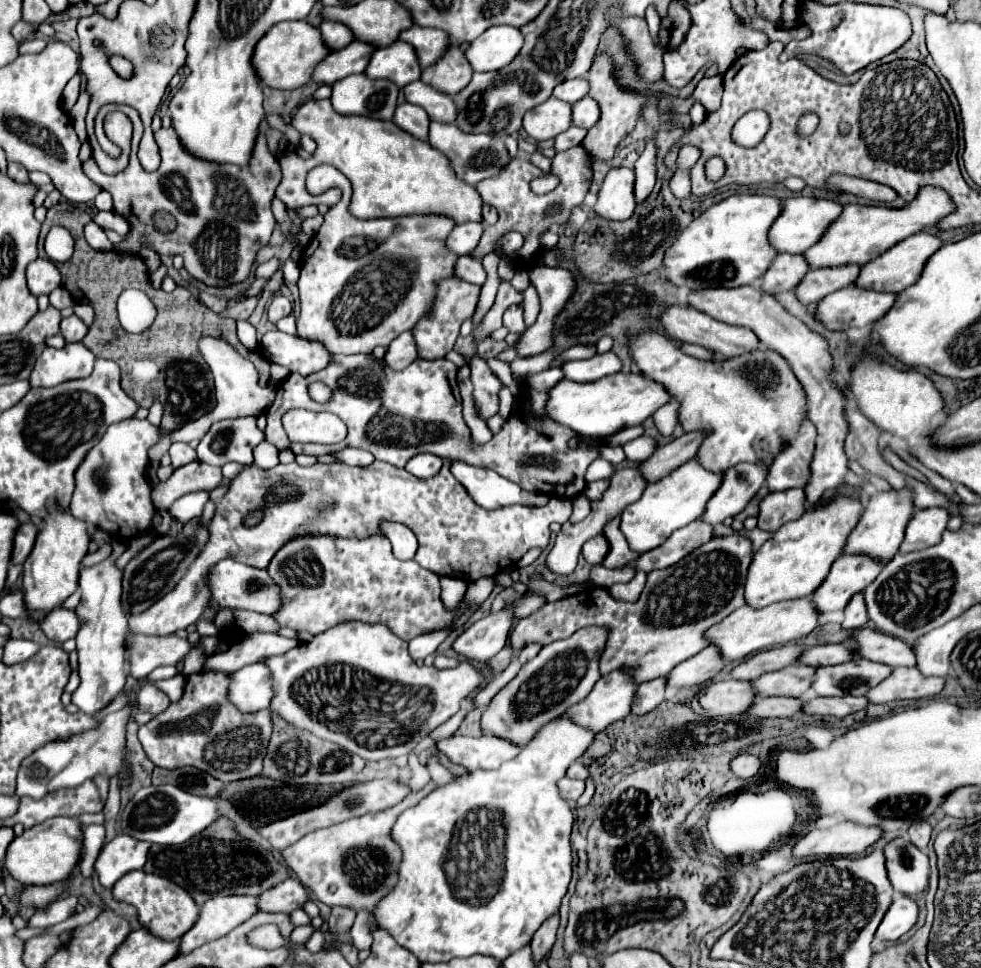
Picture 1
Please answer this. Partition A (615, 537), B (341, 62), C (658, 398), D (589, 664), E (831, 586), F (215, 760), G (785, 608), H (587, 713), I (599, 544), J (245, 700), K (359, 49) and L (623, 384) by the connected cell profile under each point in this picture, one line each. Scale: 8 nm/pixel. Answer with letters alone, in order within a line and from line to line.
A
B K
C L
D
E
F
G
H
I
J

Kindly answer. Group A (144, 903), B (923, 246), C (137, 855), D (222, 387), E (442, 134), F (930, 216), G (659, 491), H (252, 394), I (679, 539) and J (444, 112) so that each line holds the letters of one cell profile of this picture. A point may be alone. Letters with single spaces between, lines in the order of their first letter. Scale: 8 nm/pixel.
A
B
C
D H
E
F
G
I
J

